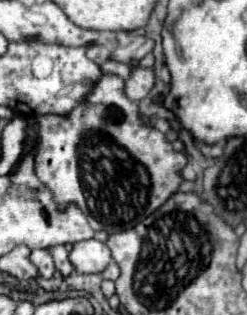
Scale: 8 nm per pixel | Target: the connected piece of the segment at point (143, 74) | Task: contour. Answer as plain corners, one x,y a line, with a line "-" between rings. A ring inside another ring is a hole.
136,69
132,71
130,79
126,81
126,95
132,99
132,101
142,101
154,87
154,69

